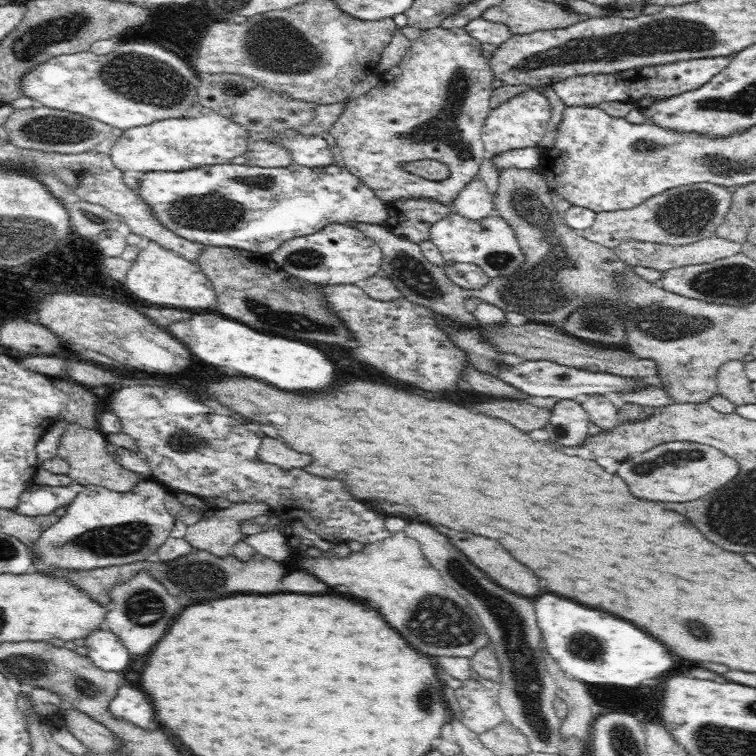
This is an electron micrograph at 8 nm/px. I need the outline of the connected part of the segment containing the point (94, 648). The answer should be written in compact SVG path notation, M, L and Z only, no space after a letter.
M106 628L93 630L84 639L88 658L105 671L122 672L133 663L138 663L132 662L134 657L131 652Z

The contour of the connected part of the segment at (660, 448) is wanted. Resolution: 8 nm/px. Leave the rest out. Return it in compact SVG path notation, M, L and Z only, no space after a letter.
M666 442L658 444L642 456L634 454L628 456L618 466L618 476L622 476L630 488L630 492L642 500L654 502L690 502L708 492L720 489L737 475L736 460L724 454L721 450L700 444L700 442Z

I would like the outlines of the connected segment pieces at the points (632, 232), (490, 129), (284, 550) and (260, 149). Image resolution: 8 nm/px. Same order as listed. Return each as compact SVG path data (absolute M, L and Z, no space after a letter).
M699 183L695 188L676 187L653 196L638 207L627 211L596 213L590 228L581 231L590 242L613 248L626 237L658 244L682 246L714 236L730 214L733 203L732 189L710 183Z
M526 89L502 103L498 108L491 109L481 129L481 140L488 155L524 148L538 147L546 134L550 120L550 103L548 97L534 89Z
M270 529L258 534L250 534L244 537L244 541L254 548L262 556L272 558L276 562L284 562L294 556L294 552L286 544L282 530Z
M268 140L250 141L248 152L244 154L246 165L262 168L278 168L290 166L293 163L288 150Z

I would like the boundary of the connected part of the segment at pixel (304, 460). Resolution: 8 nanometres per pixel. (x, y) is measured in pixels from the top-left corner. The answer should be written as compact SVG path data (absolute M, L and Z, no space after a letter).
M262 438L261 446L257 450L257 458L262 463L273 464L283 470L290 471L290 468L302 468L304 464L308 464L308 456L288 448L284 442L274 440L274 438Z

